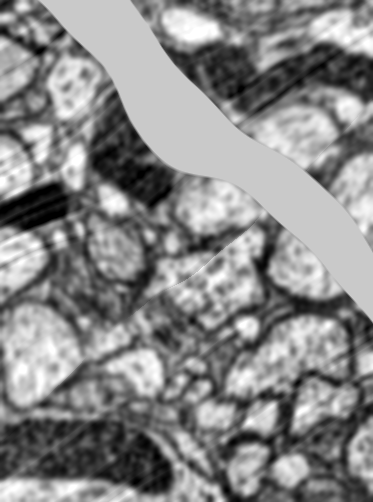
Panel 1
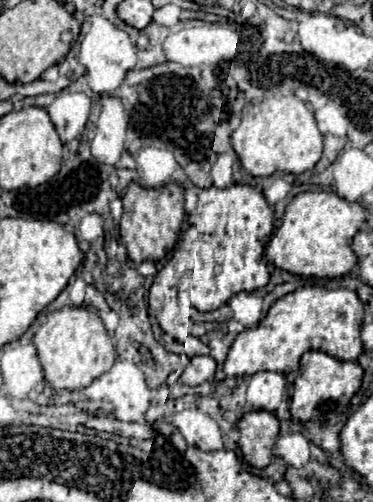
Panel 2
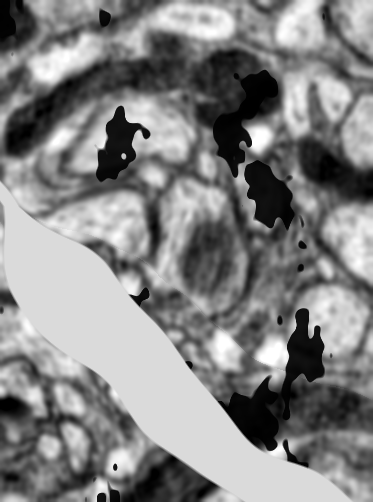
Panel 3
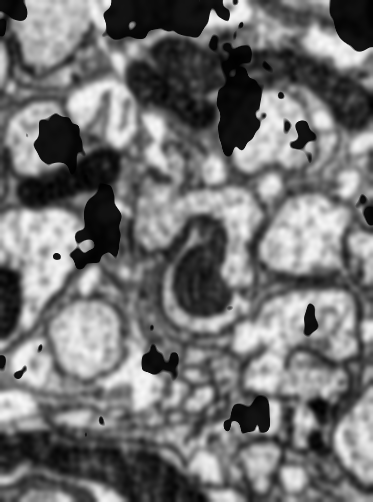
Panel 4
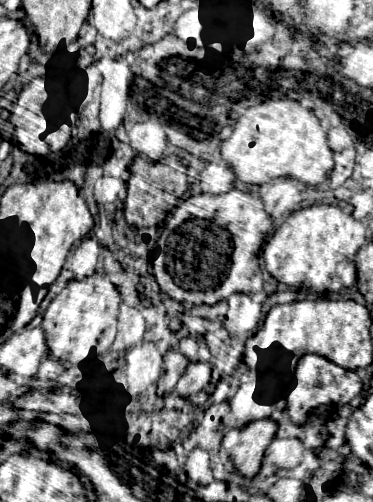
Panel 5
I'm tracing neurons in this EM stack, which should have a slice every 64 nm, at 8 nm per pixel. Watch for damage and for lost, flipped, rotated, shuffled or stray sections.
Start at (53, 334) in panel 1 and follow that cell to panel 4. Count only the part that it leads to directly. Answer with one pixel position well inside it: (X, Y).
(87, 338)

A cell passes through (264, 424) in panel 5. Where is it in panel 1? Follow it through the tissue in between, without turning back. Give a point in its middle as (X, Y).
(248, 460)

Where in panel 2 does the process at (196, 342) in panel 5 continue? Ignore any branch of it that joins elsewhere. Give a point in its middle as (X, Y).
(192, 346)

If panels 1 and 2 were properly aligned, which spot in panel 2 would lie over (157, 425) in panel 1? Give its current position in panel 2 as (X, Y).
(142, 446)

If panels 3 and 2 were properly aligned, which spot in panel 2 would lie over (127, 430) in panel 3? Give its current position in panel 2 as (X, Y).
(194, 397)

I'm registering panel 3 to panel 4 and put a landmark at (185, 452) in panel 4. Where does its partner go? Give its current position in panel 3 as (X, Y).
(137, 455)

